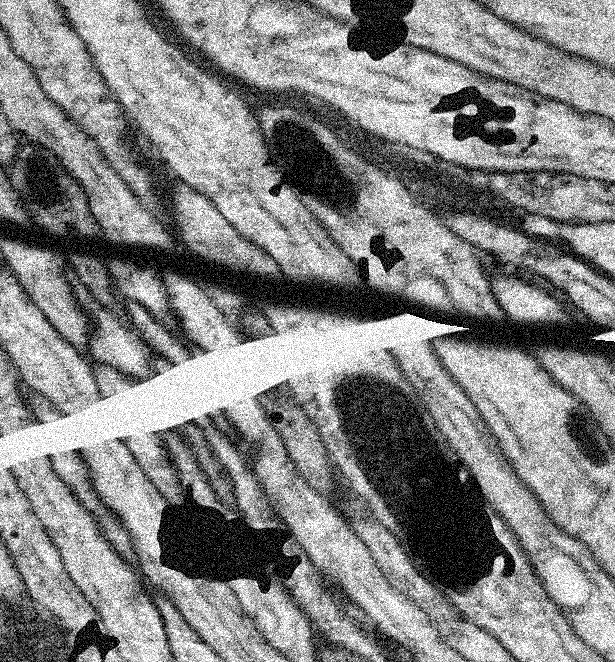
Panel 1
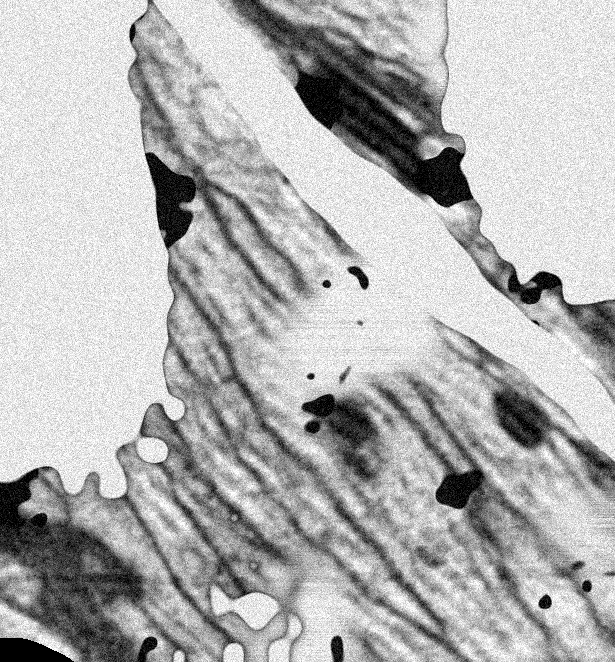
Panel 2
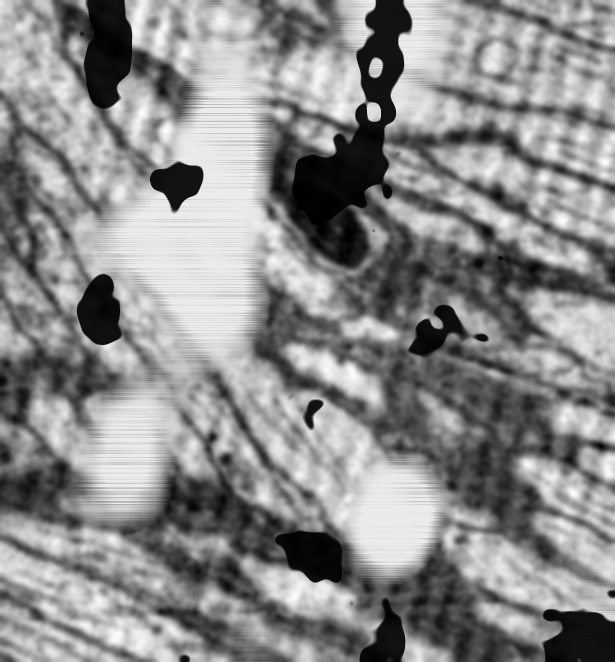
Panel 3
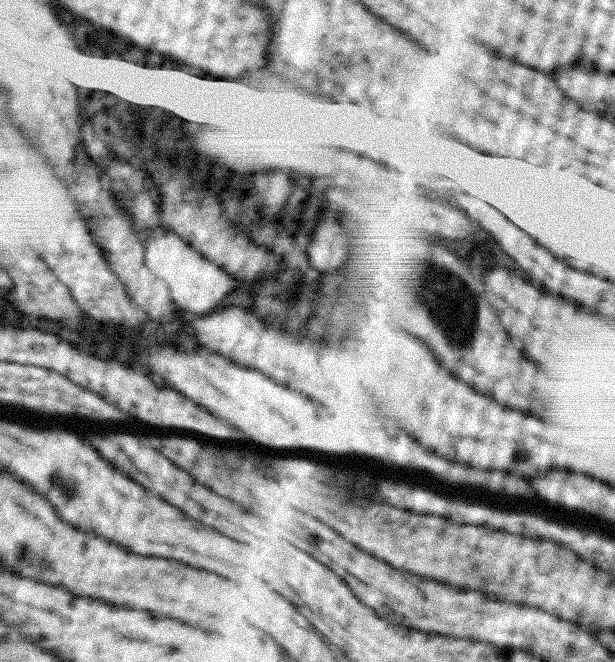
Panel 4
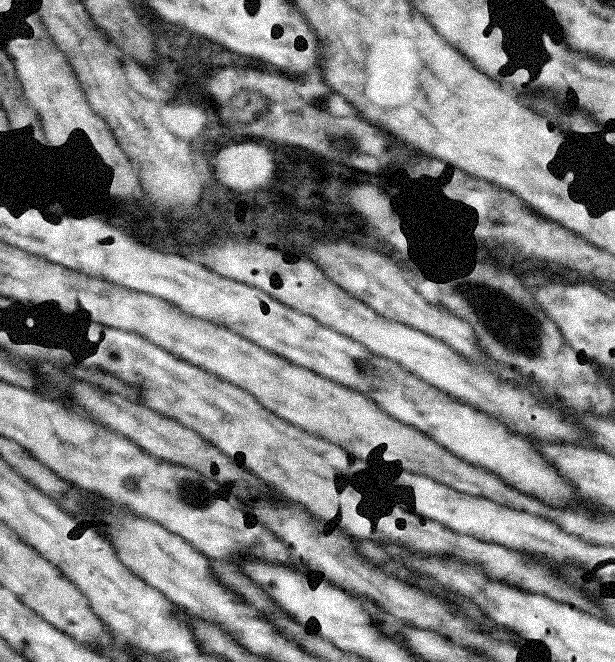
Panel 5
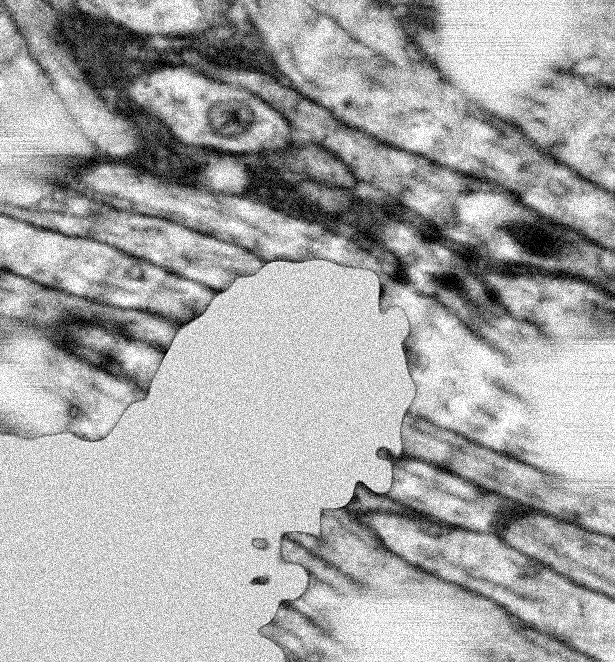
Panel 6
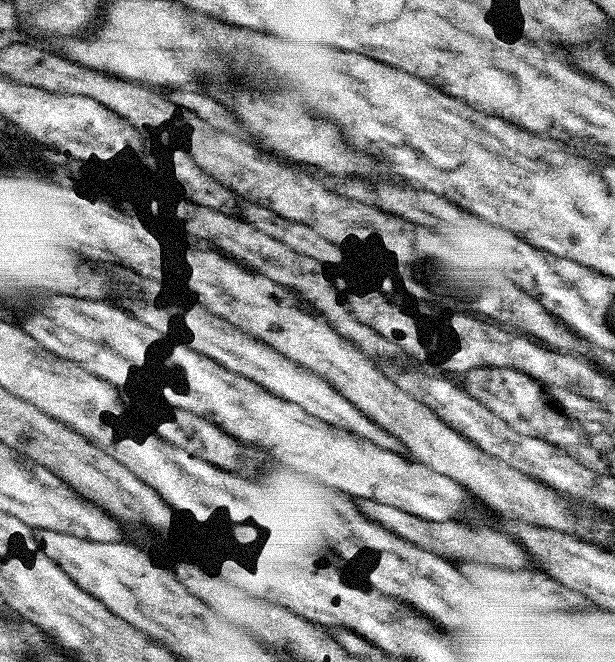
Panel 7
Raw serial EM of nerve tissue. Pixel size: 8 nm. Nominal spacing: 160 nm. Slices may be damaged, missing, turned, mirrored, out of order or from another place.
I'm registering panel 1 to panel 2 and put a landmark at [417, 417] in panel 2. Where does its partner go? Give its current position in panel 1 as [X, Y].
[467, 437]

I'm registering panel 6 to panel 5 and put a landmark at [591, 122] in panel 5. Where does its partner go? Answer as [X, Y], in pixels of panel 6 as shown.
[576, 122]

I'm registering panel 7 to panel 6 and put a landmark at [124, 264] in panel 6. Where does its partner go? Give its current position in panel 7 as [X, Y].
[35, 295]

